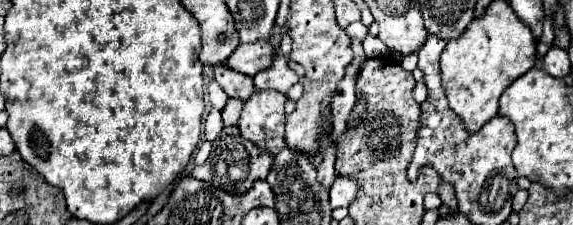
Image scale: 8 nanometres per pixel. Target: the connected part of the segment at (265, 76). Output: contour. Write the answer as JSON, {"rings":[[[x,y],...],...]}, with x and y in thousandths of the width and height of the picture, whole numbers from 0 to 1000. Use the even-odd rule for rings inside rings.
{"rings":[[[483,240],[480,267],[476,267],[476,284],[466,311],[452,320],[442,356],[445,356],[445,400],[476,391],[476,400],[497,418],[511,373],[518,373],[522,338],[511,311],[504,311],[497,249]]]}

